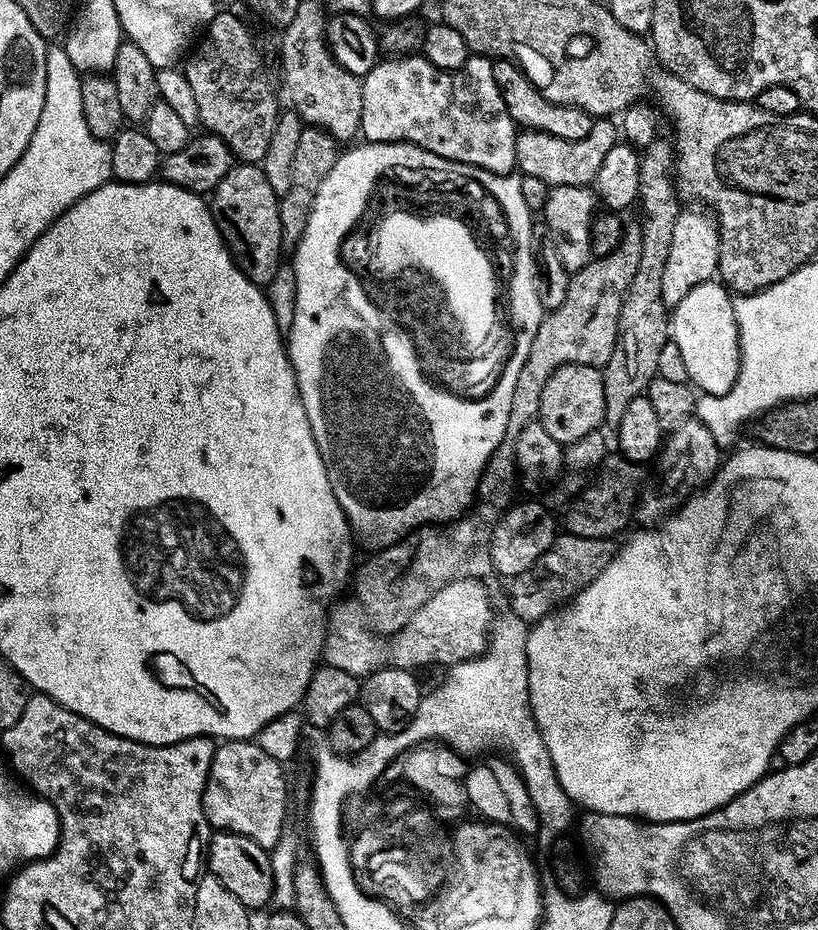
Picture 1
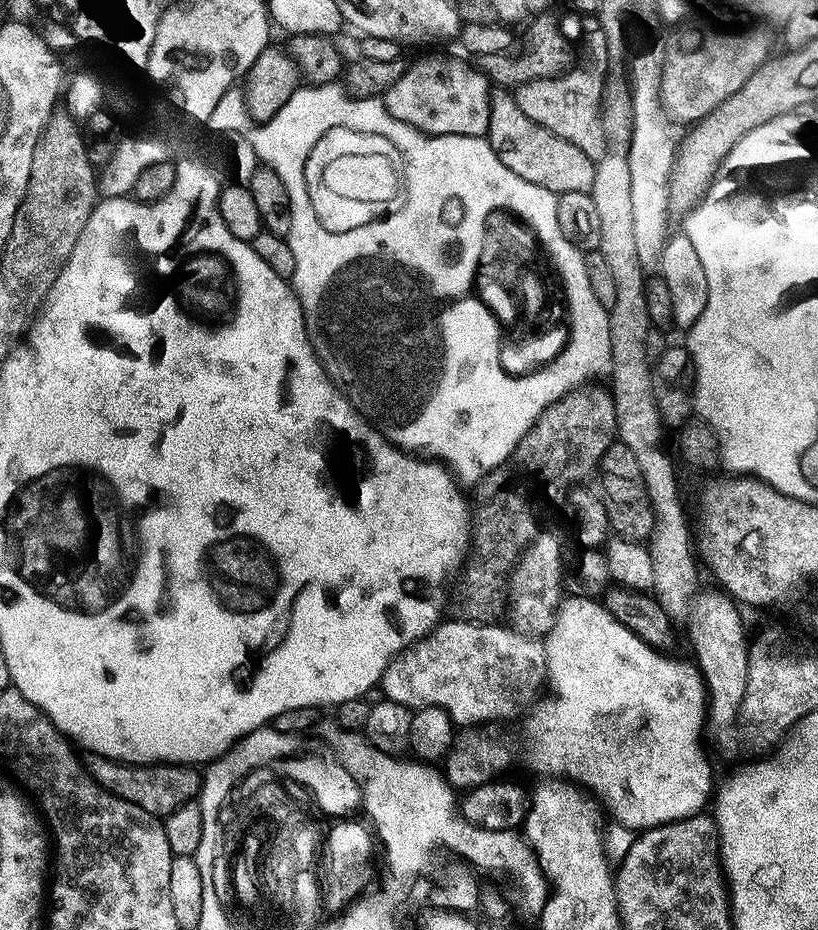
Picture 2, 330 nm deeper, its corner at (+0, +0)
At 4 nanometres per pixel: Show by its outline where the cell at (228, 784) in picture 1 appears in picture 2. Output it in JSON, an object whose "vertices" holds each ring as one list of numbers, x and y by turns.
{"vertices":[[89,755,86,760,91,774,108,792,126,802,134,802,134,806,142,806,151,816,163,818,172,812,179,804,195,801,200,795,202,772,199,767,186,764,173,764,171,762,157,762,155,764,127,765,119,760,109,760,107,756]]}

